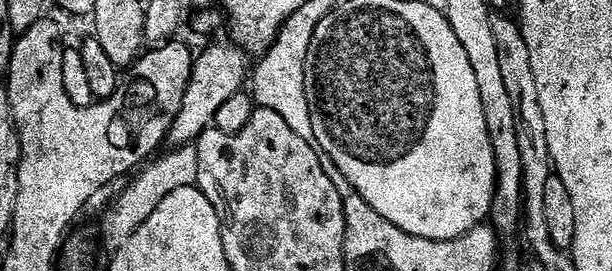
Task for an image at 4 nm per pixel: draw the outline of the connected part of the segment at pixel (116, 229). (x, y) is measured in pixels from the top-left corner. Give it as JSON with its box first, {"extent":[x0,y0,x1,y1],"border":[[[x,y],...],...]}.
{"extent":[104,144,198,247],"border":[[[195,144],[181,145],[168,152],[172,153],[161,152],[155,160],[145,164],[127,182],[129,185],[121,191],[120,198],[113,203],[112,210],[104,217],[104,241],[106,244],[112,245],[111,247],[125,245],[130,239],[130,235],[134,235],[134,231],[138,231],[138,227],[142,227],[142,223],[146,223],[146,219],[150,219],[150,215],[154,215],[158,203],[162,203],[162,199],[166,199],[166,195],[170,195],[170,191],[178,191],[183,185],[196,185],[198,151]]]}

